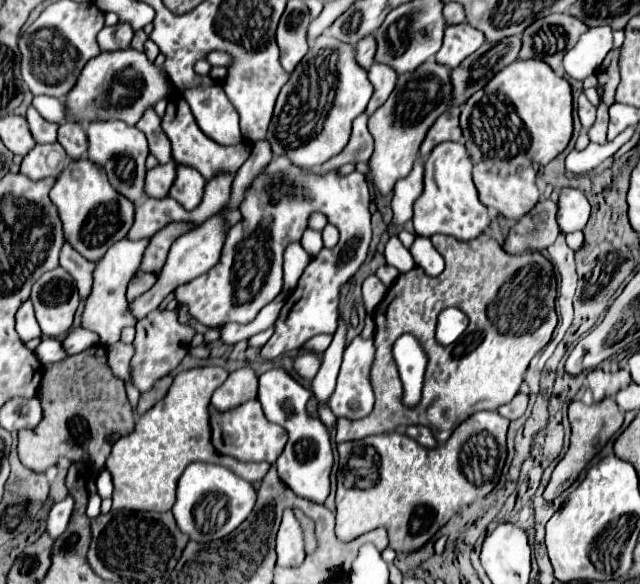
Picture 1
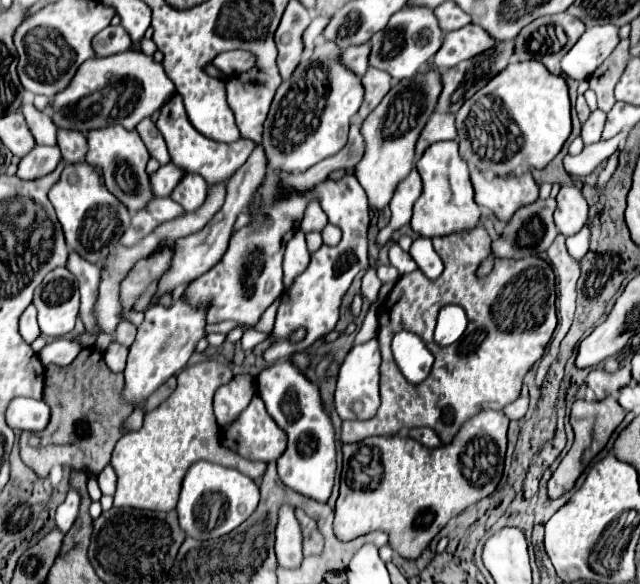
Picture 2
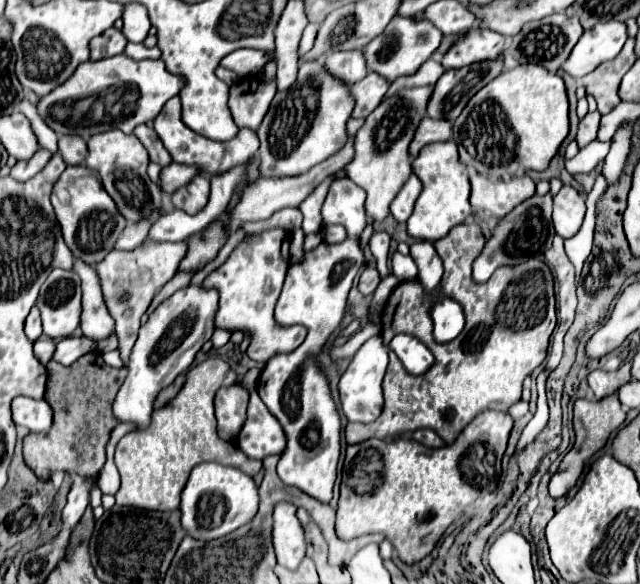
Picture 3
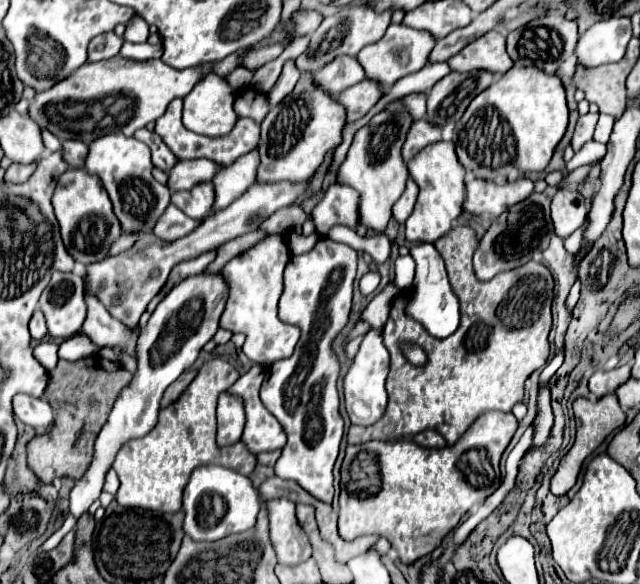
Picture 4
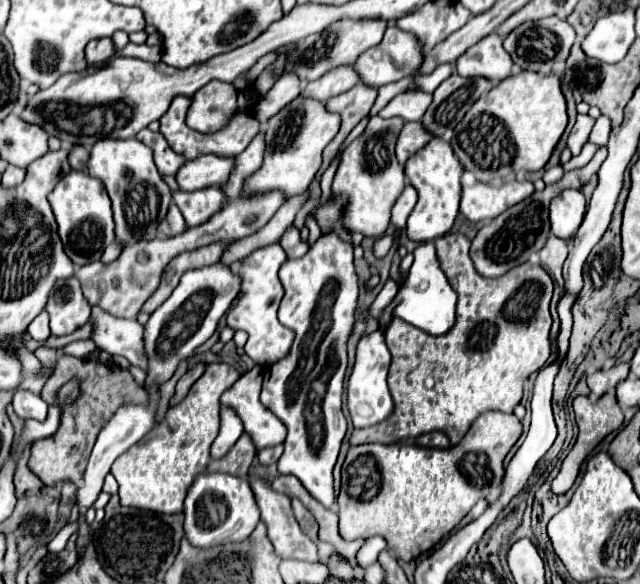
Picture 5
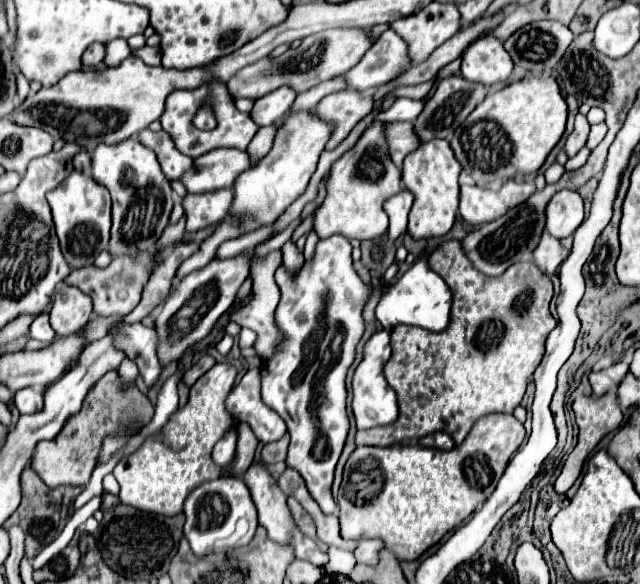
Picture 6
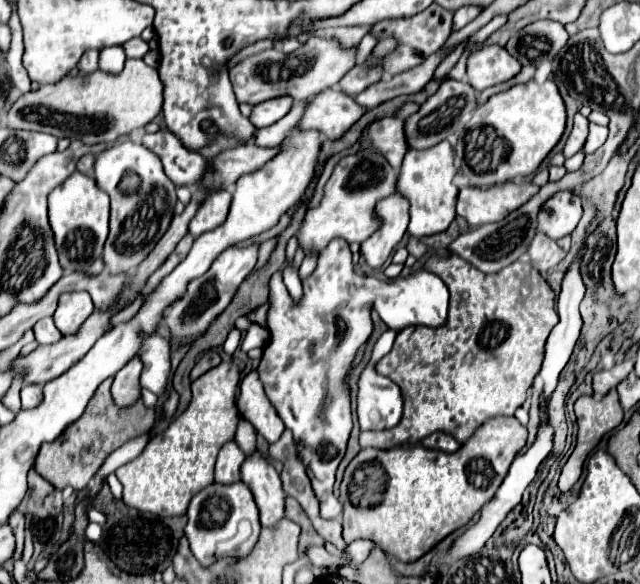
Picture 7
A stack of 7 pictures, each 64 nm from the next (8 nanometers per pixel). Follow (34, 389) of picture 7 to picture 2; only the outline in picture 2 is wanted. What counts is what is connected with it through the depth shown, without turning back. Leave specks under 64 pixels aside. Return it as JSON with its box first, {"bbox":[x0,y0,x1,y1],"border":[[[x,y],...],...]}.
{"bbox":[6,398,50,430],"border":[[[14,398],[6,410],[6,422],[14,430],[44,430],[50,422],[50,408],[44,400],[34,398]]]}

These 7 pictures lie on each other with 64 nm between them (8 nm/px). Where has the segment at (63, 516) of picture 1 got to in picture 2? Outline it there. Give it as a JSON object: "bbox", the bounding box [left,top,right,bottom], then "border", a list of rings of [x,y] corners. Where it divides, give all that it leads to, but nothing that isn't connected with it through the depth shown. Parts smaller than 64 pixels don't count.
{"bbox":[56,490,80,532],"border":[[[70,490],[64,504],[58,506],[56,510],[56,528],[62,532],[68,532],[72,528],[72,524],[76,522],[78,514],[80,514],[80,494],[76,490]]]}

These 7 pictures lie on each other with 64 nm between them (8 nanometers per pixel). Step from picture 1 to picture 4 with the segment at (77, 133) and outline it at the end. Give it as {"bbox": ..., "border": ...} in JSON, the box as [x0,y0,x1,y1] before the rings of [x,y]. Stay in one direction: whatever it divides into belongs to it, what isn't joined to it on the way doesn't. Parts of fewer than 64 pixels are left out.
{"bbox":[64,142,88,168],"border":[[[64,142],[64,160],[70,168],[84,168],[88,146],[84,142]]]}

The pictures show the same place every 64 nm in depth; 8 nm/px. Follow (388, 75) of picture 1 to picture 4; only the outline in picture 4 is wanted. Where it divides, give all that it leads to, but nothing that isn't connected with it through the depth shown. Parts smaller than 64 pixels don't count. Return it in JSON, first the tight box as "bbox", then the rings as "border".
{"bbox":[334,80,382,122],"border":[[[362,80],[338,94],[334,100],[346,108],[346,122],[356,122],[370,112],[370,108],[380,100],[380,96],[382,92],[378,82]]]}

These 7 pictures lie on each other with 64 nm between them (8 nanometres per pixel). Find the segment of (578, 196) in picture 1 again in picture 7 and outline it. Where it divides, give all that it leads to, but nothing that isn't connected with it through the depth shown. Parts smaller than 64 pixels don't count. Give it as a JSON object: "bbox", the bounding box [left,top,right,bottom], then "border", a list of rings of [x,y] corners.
{"bbox":[536,190,582,240],"border":[[[564,190],[548,198],[536,218],[536,230],[558,240],[572,234],[578,220],[582,218],[582,200],[576,192]]]}

